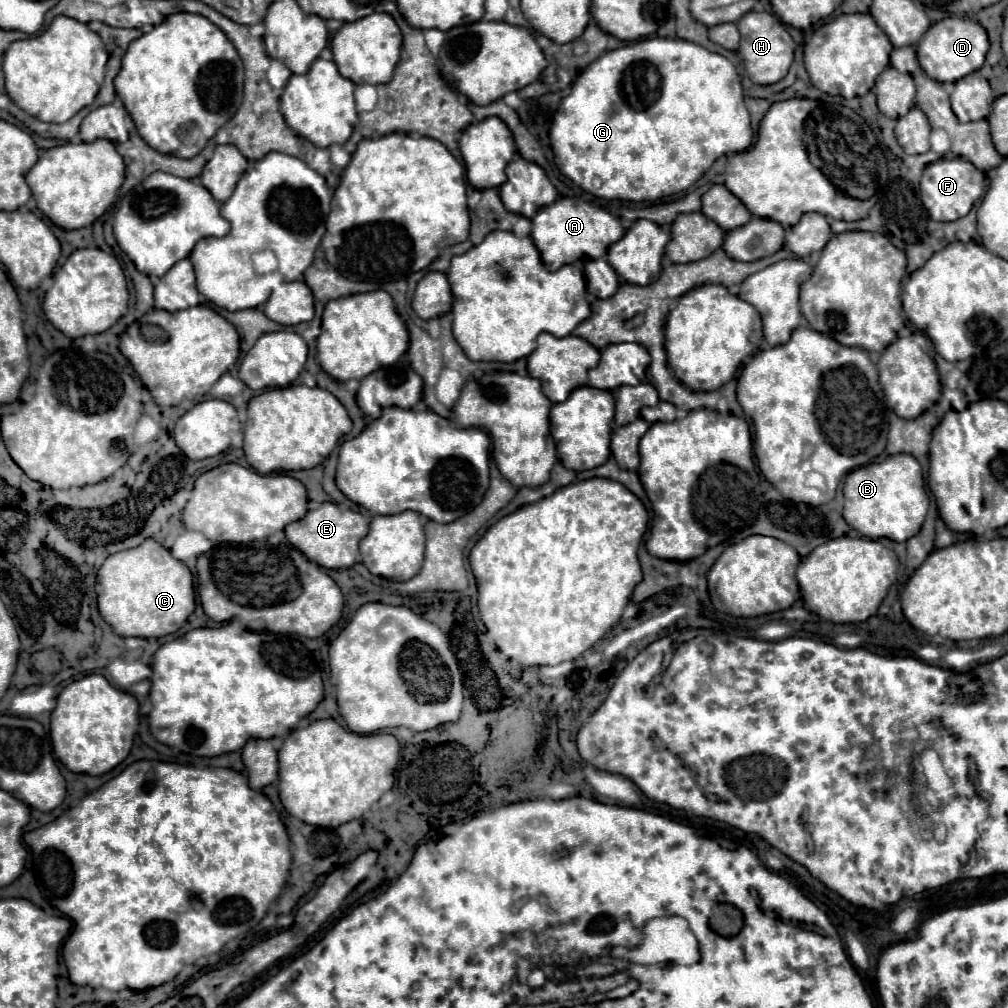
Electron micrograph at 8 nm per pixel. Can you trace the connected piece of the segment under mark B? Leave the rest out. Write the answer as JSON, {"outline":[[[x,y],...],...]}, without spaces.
{"outline":[[[899,454],[887,456],[883,462],[873,462],[863,468],[855,468],[847,474],[843,484],[845,506],[843,518],[865,538],[889,538],[905,542],[919,534],[929,508],[929,496],[925,490],[923,470],[913,456]]]}

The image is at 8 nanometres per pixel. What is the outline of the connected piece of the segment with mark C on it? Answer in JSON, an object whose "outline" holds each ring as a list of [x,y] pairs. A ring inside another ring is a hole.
{"outline":[[[147,538],[139,548],[111,554],[99,568],[95,590],[103,620],[111,624],[119,636],[161,638],[173,634],[195,610],[193,576],[189,568],[153,538]]]}

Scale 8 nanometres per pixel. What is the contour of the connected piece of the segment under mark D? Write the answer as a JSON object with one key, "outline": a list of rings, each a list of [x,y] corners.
{"outline":[[[949,16],[935,24],[925,34],[925,42],[917,44],[917,60],[927,76],[937,82],[955,82],[975,70],[979,70],[985,62],[985,54],[989,50],[985,28],[969,18]]]}

